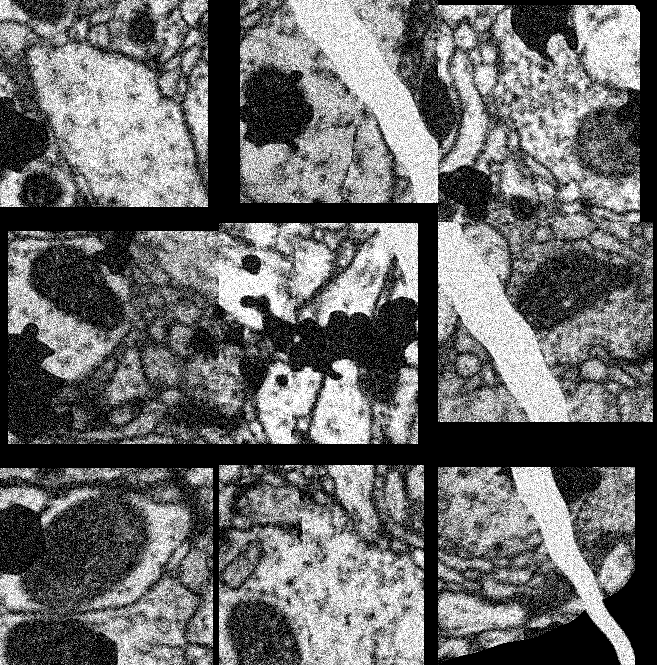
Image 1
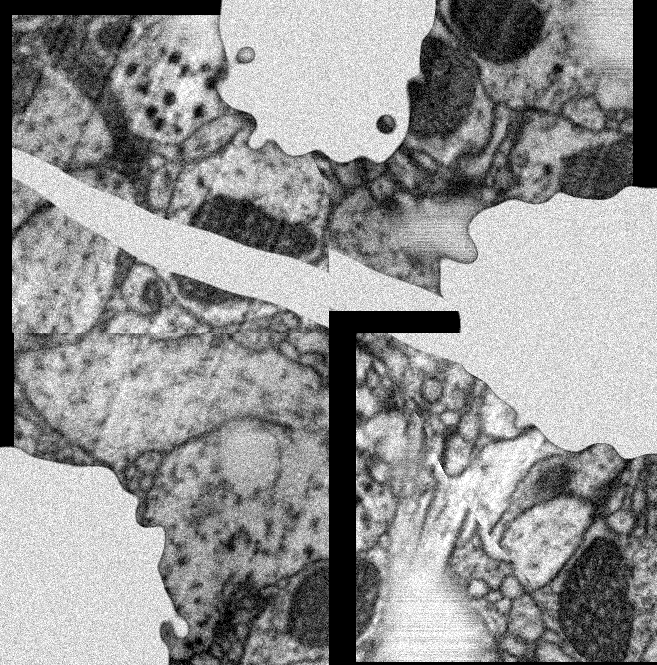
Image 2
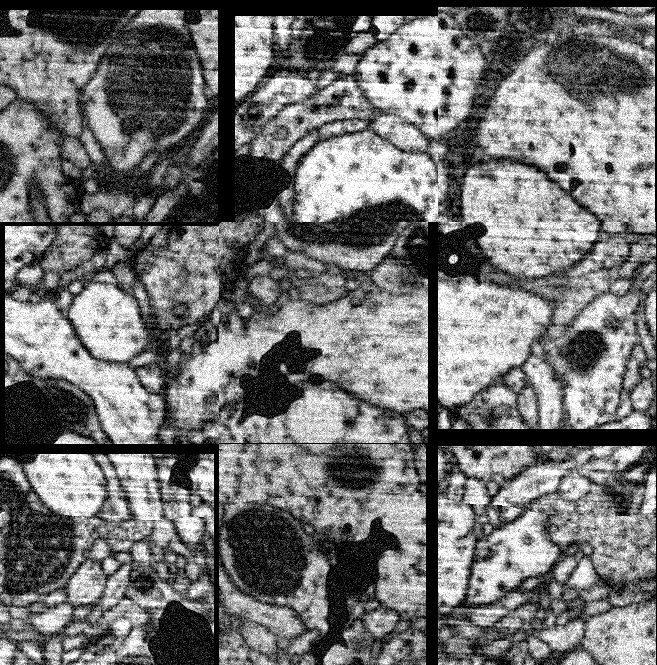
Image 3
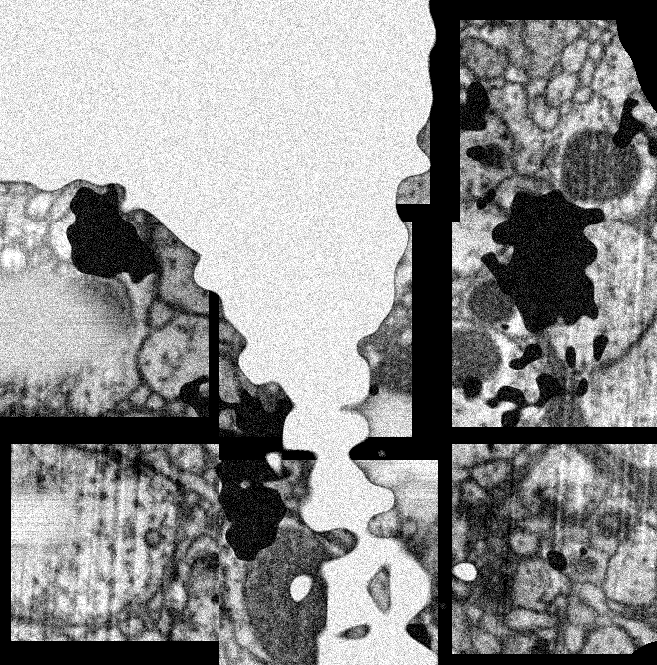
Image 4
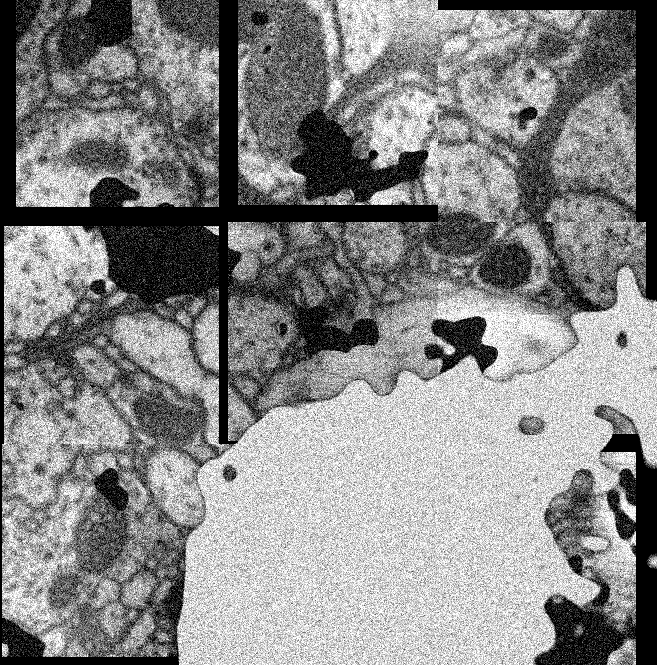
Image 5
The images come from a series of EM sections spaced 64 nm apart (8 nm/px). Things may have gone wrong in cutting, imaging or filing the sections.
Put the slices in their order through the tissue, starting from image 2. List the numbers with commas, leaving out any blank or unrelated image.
2, 3, 1, 5, 4

